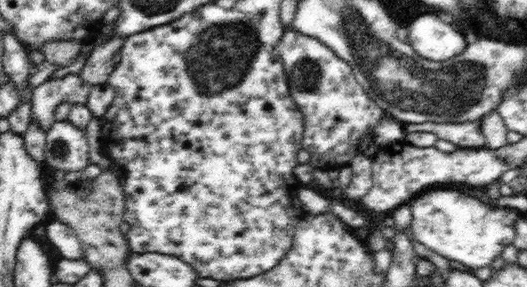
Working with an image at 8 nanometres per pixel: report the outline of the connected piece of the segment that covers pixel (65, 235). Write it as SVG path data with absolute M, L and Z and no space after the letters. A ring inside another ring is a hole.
M51 219L52 224L46 226L45 241L57 252L58 259L79 260L83 258L82 246L78 236L66 224Z

